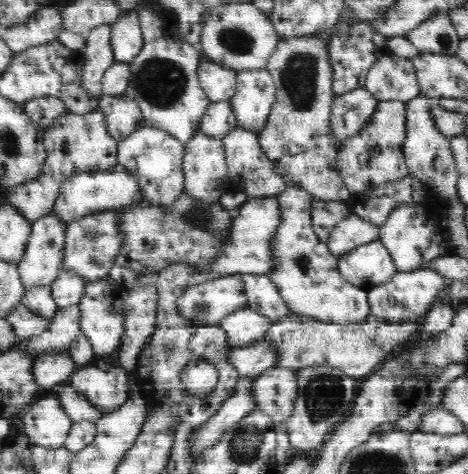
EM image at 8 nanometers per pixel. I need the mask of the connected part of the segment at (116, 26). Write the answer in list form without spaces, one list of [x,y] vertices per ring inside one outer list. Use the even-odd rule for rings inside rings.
[[[128,12],[111,24],[111,45],[115,62],[131,63],[143,47],[138,12]]]

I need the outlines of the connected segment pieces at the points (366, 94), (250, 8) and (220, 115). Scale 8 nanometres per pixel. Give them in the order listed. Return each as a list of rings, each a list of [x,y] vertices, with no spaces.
[[[365,86],[334,97],[329,125],[338,151],[348,138],[368,124],[378,104],[379,100]]]
[[[251,1],[228,3],[210,8],[201,22],[199,46],[205,59],[237,71],[266,69],[279,36],[268,14],[259,10]]]
[[[229,101],[211,102],[200,119],[199,132],[212,137],[223,137],[236,127],[236,115]]]

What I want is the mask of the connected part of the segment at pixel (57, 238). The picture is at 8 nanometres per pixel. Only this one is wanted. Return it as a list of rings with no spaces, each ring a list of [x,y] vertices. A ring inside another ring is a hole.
[[[52,213],[31,226],[26,253],[17,264],[26,290],[51,285],[58,278],[63,268],[67,234],[67,224]]]

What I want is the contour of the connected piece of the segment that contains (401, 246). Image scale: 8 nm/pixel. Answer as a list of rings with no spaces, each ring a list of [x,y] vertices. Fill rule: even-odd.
[[[424,203],[402,204],[391,212],[391,216],[380,227],[379,241],[390,253],[399,272],[421,268],[426,262],[448,255],[452,251],[449,225],[444,216],[426,207]]]

